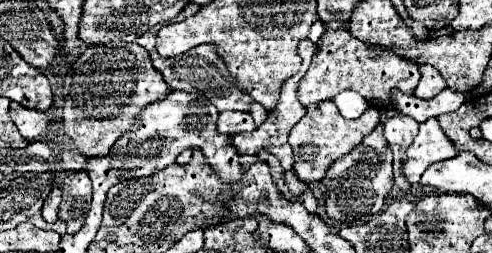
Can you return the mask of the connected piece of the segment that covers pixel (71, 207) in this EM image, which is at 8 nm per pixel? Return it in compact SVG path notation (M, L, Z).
M71 172L63 180L63 200L59 218L67 224L67 234L75 234L85 224L91 206L91 180L87 172Z

